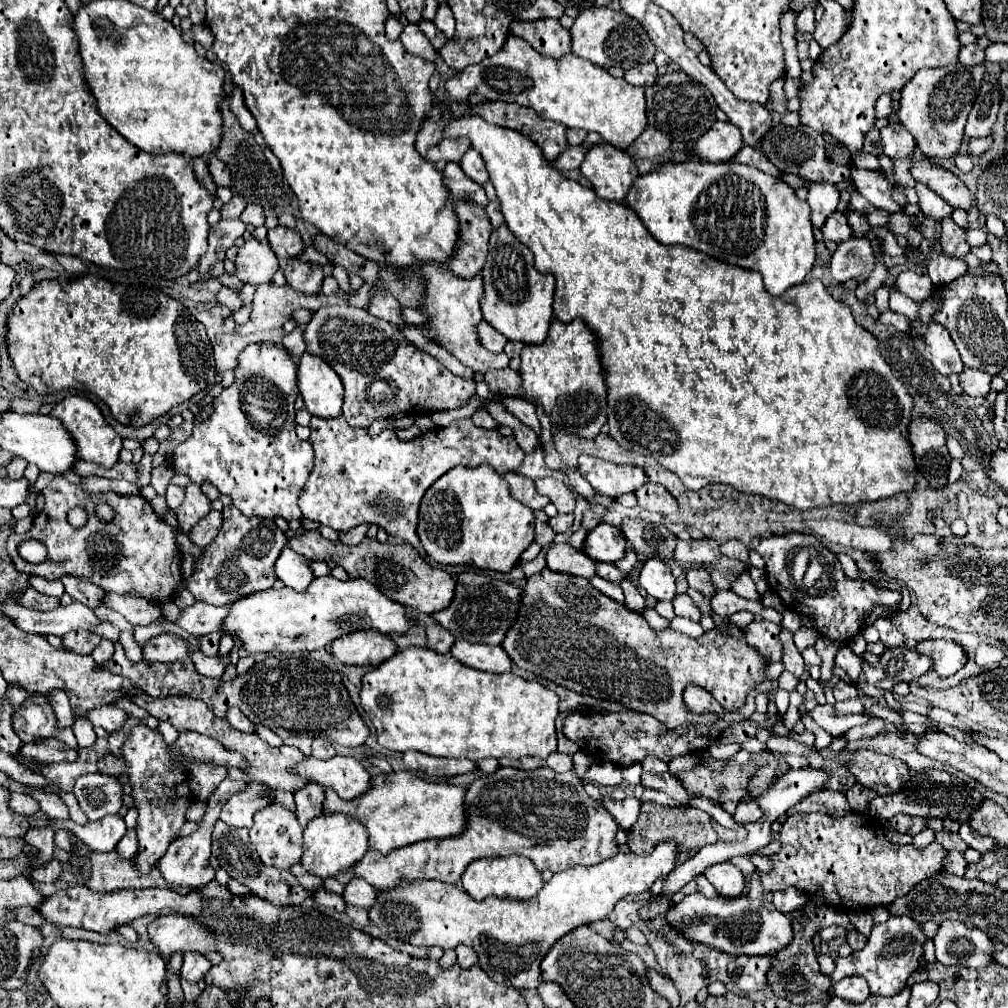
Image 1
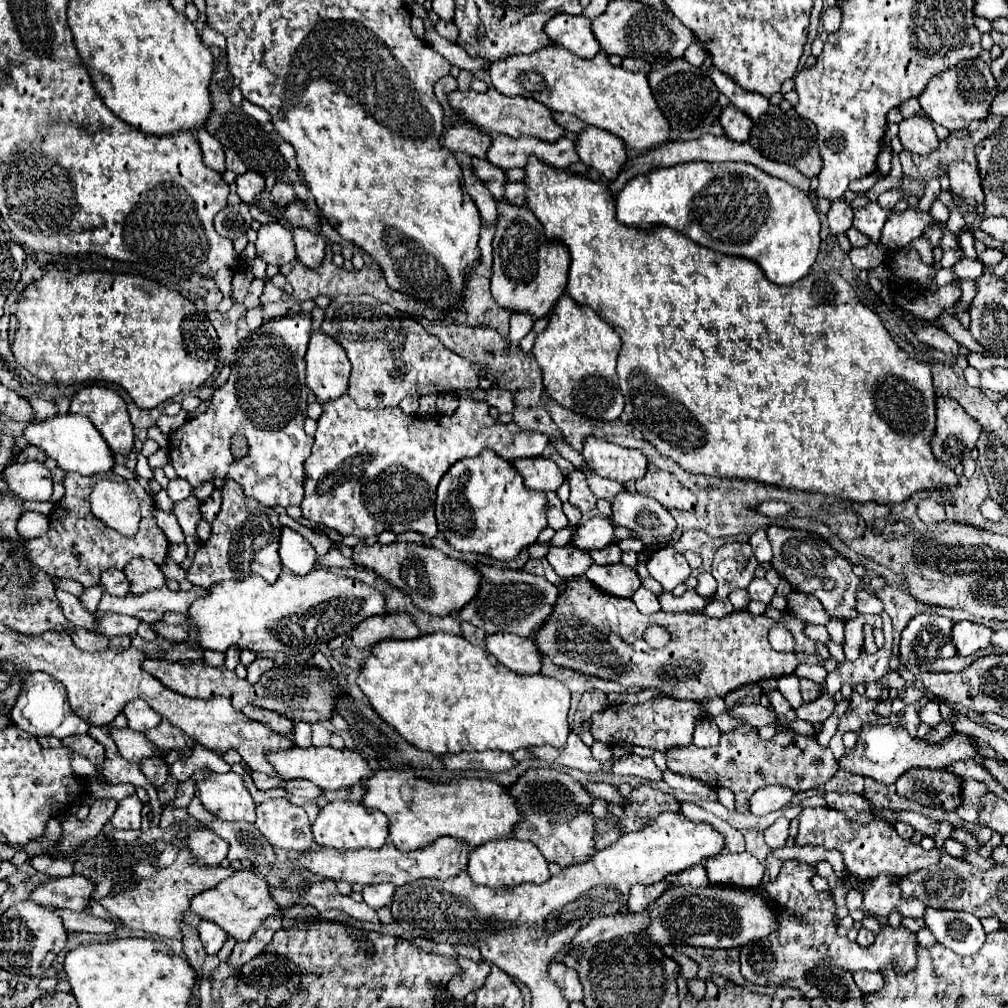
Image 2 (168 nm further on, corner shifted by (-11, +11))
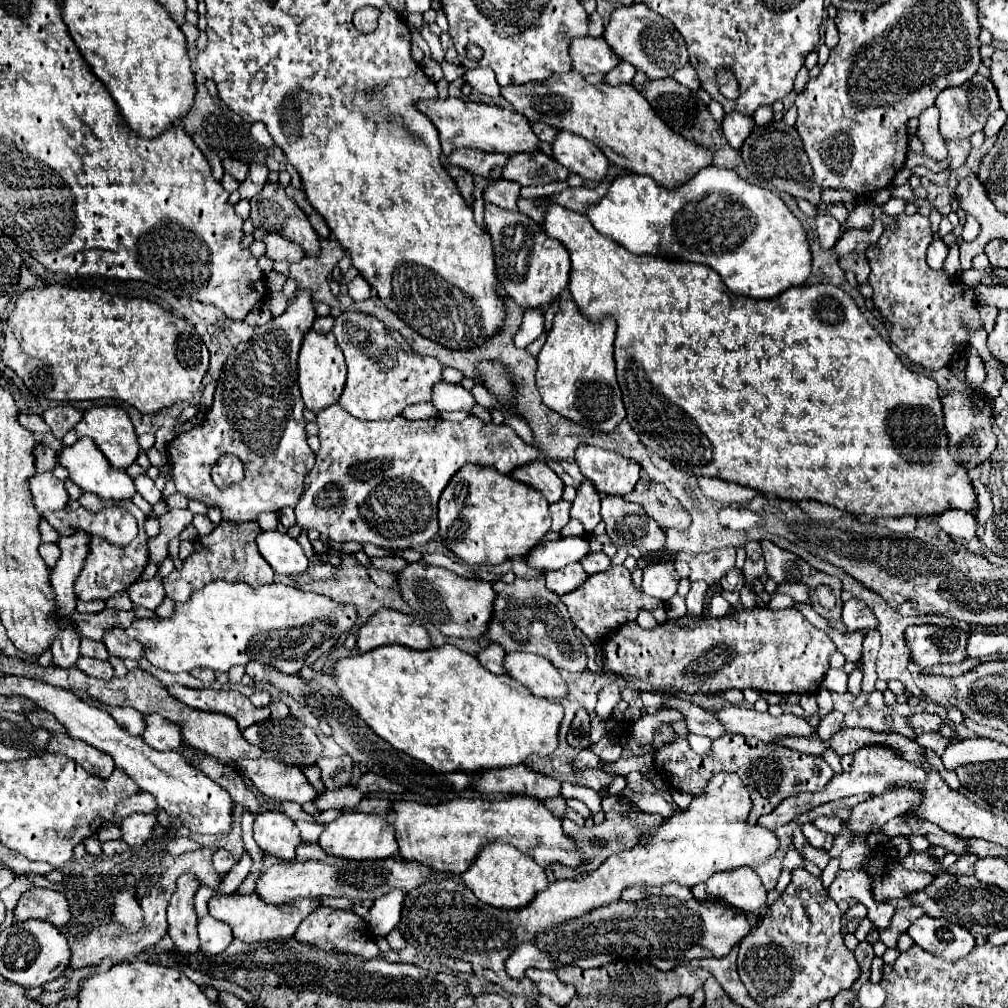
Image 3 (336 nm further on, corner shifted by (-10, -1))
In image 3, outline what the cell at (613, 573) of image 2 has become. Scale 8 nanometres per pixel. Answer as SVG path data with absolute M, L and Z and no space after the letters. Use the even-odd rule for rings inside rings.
M610 566L608 570L604 572L598 572L594 576L588 576L588 580L574 592L570 594L564 594L562 596L562 602L566 604L568 612L570 612L570 618L572 622L594 642L596 646L596 664L602 668L602 656L600 656L600 648L598 648L598 642L614 628L618 628L620 624L624 622L630 622L630 620L636 620L638 616L638 610L640 608L646 608L650 610L656 620L662 624L666 622L666 612L664 612L664 604L656 598L650 598L642 592L638 592L634 586L632 586L632 576L630 572L624 568L624 566Z

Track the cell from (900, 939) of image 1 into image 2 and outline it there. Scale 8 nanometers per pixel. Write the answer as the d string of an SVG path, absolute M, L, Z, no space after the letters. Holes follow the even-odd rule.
M799 860L783 862L783 868L775 882L763 884L761 888L769 894L775 904L777 930L761 940L753 940L741 948L741 974L751 984L759 986L781 986L781 988L797 988L805 998L813 1000L819 996L819 990L813 982L809 982L809 974L817 966L835 966L841 970L857 972L857 970L883 970L887 964L895 962L901 972L915 966L915 948L917 934L905 930L903 926L891 928L883 926L877 934L877 940L869 948L861 948L857 942L849 942L849 938L839 936L835 923L835 900L831 892L817 892L811 886L811 878L815 876L815 866L809 866Z

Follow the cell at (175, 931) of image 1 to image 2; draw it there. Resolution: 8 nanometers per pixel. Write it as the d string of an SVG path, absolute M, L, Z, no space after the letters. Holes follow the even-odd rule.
M243 870L243 872L231 874L227 880L219 882L215 888L195 896L195 900L191 900L189 908L191 908L191 912L201 914L203 920L211 920L211 922L219 924L235 940L245 942L253 936L253 932L259 928L259 924L265 918L275 916L275 912L279 910L279 904L271 898L269 884L265 882L265 878Z

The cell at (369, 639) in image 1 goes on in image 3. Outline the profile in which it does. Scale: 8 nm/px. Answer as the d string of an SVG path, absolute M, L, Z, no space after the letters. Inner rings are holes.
M382 608L358 630L356 646L360 652L368 652L386 644L400 644L412 650L428 650L430 638L418 618L398 610Z

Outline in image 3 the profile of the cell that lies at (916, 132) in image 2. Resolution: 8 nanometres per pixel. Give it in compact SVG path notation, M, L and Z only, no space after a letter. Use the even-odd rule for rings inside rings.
M936 106L926 108L920 114L920 126L918 126L916 136L920 138L926 156L930 156L936 162L942 162L946 158L946 144L938 132L938 108Z

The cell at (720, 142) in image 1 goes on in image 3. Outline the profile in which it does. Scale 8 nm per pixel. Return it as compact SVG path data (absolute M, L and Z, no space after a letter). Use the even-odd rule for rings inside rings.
M740 112L726 114L726 118L722 122L722 130L728 138L728 144L736 150L742 146L742 140L746 140L746 136L750 136L752 128L754 128L754 118L744 116Z

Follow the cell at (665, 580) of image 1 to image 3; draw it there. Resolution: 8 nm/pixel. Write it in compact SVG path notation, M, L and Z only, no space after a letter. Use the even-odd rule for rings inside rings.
M672 562L650 564L650 566L644 568L642 590L648 596L654 596L662 602L668 602L676 594L678 582L680 582L680 576L678 576Z

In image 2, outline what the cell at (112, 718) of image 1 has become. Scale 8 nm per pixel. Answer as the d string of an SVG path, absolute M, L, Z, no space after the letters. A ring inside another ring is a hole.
M133 700L123 712L129 720L129 728L135 728L139 732L147 732L161 722L161 716L145 700Z

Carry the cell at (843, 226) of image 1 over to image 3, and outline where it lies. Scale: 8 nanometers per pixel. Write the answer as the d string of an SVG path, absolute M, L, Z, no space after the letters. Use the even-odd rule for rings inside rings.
M820 214L816 216L816 230L818 230L818 240L820 240L820 246L824 250L832 250L834 244L838 242L840 234L842 234L842 226L840 222L830 216L830 214Z

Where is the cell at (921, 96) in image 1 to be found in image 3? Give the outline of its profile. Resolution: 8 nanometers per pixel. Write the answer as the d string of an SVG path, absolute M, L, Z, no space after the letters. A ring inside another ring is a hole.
M974 74L966 84L946 88L938 98L936 98L936 108L940 110L940 134L944 140L966 140L974 132L982 130L988 116L1000 108L998 92L992 84L990 78L984 78L980 74Z

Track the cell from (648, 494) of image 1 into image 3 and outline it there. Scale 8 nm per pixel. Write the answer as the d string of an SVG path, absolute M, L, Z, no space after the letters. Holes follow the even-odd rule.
M640 480L634 488L634 492L630 492L628 496L624 496L626 500L638 502L648 516L652 516L662 528L678 528L684 530L690 526L692 518L690 514L684 510L684 506L680 504L678 498L674 498L666 486L650 480L644 482Z

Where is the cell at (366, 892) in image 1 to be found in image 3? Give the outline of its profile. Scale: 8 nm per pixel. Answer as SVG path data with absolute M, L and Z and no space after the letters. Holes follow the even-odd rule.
M394 890L386 896L374 900L366 914L366 924L374 936L386 936L400 920L400 910L404 902L404 892Z

